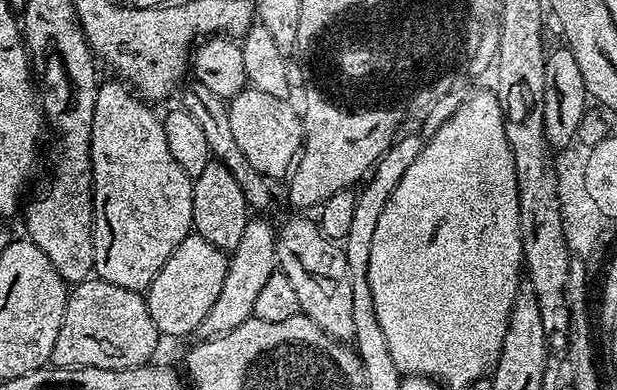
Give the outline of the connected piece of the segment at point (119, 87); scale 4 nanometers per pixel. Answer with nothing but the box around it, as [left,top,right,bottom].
[89,81,193,292]

